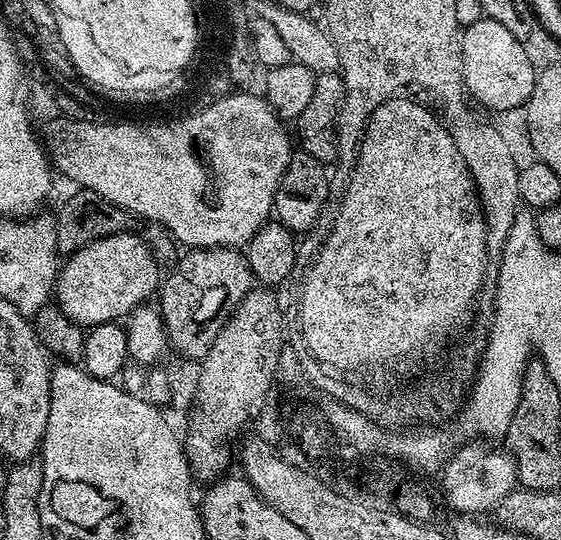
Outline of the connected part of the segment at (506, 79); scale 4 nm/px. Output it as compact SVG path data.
M491 17L472 23L461 30L462 84L474 101L484 103L487 111L501 115L509 109L525 106L534 90L536 70L520 42Z

